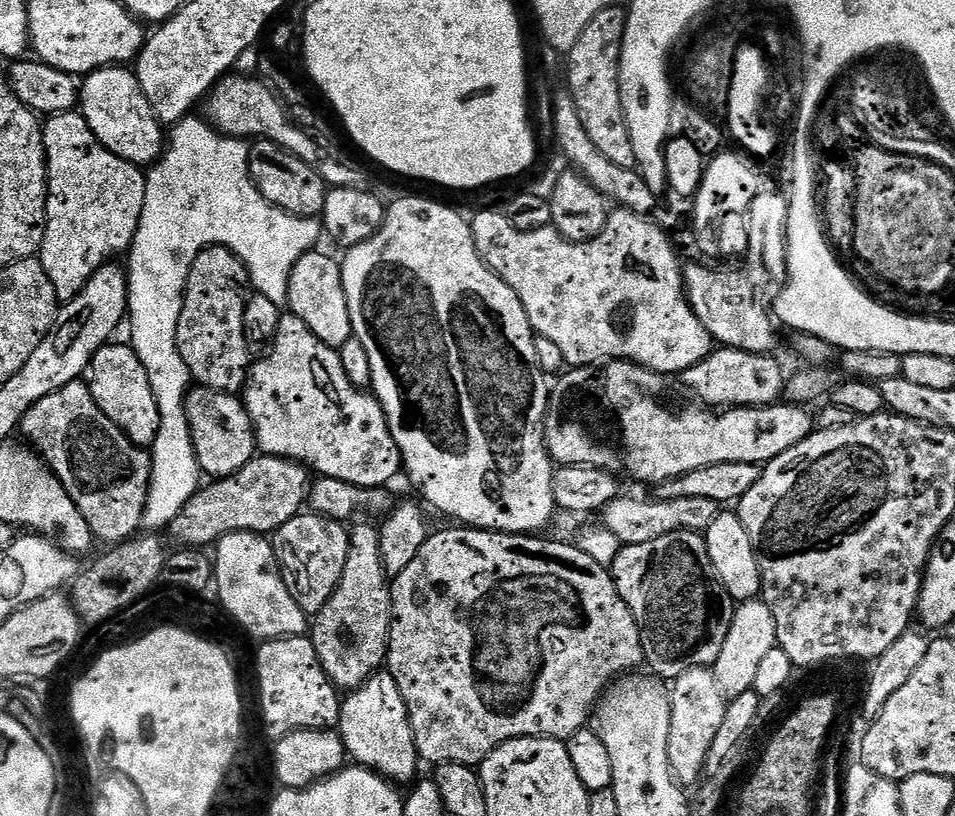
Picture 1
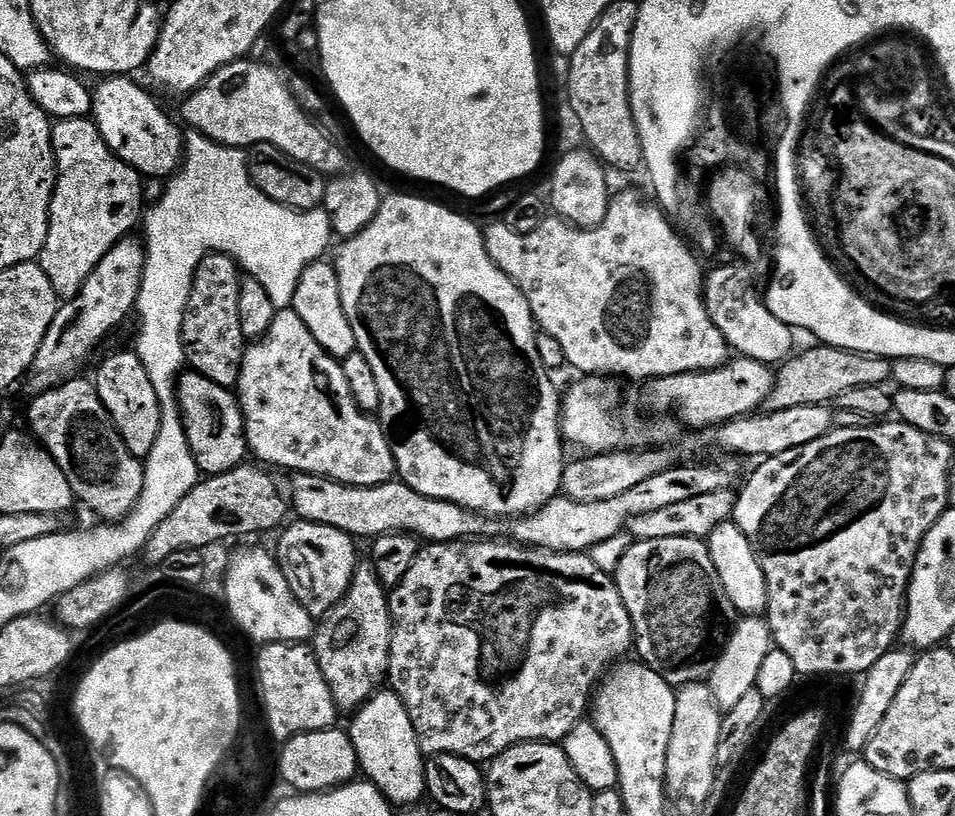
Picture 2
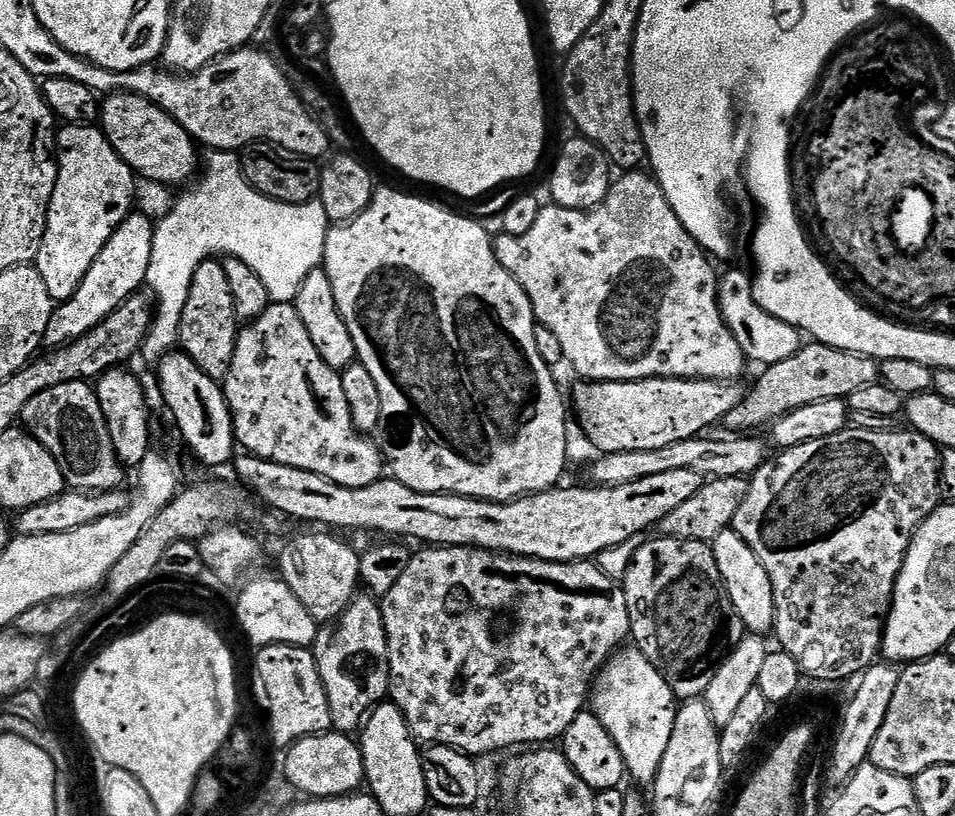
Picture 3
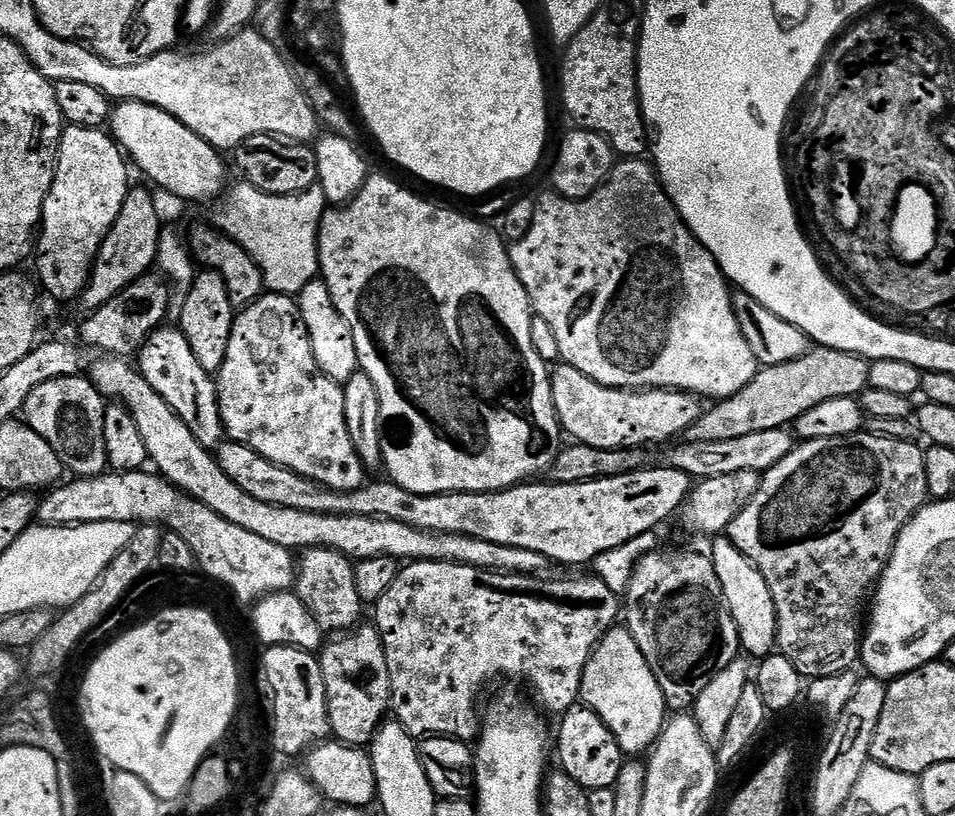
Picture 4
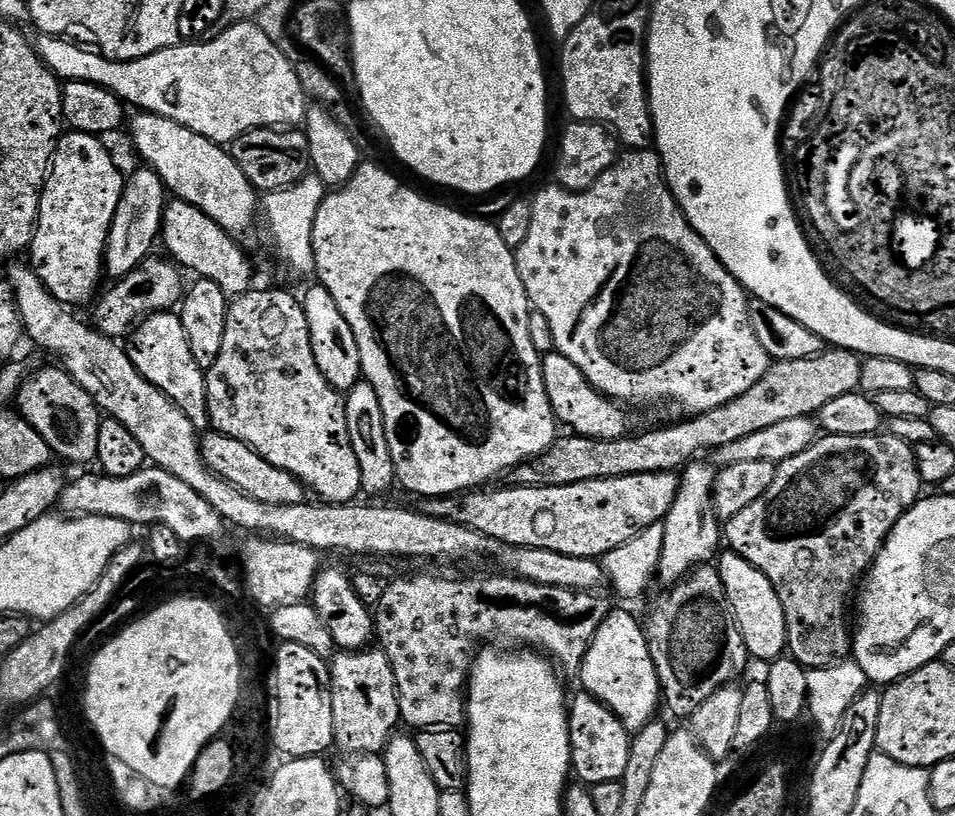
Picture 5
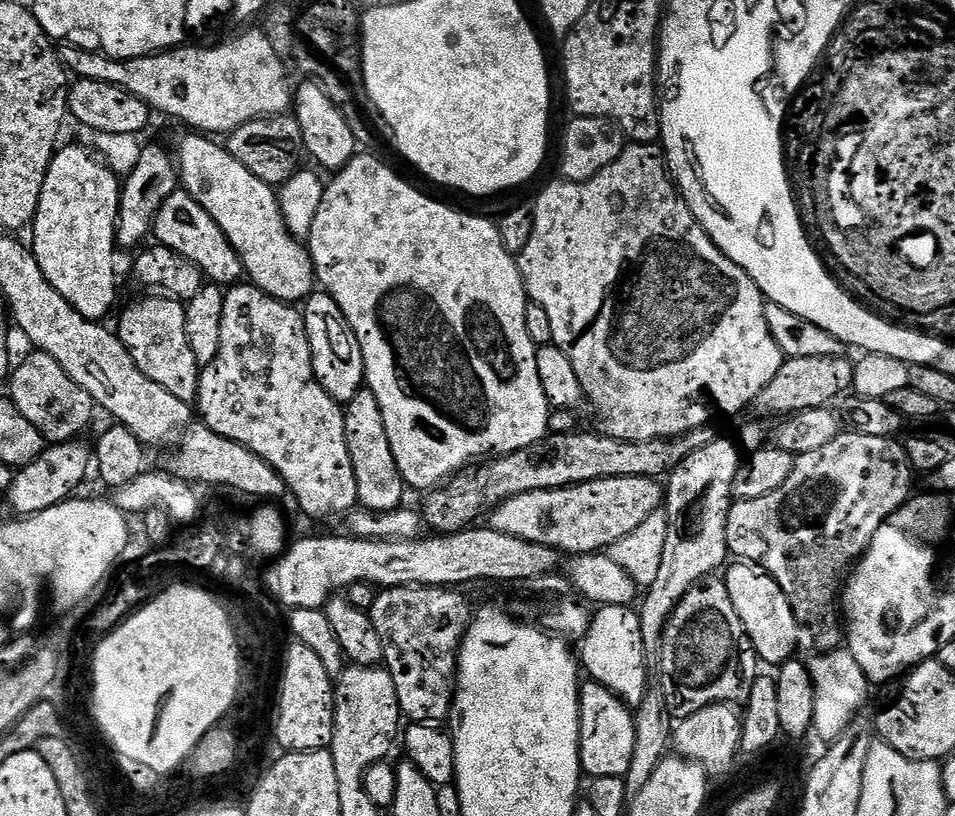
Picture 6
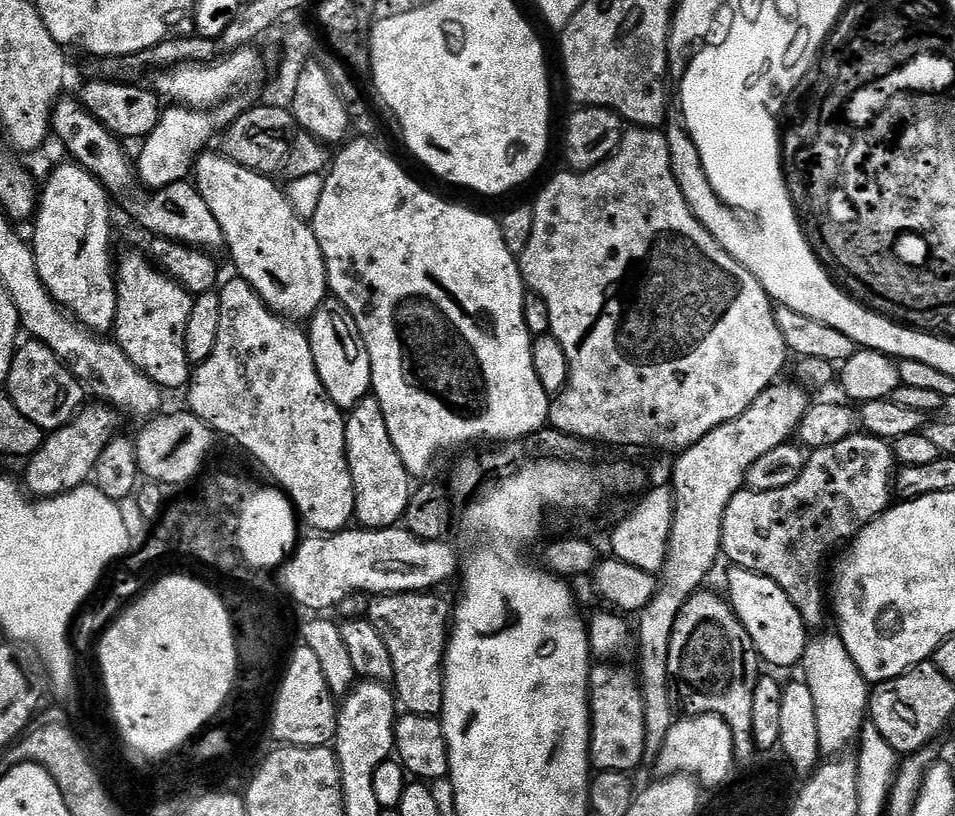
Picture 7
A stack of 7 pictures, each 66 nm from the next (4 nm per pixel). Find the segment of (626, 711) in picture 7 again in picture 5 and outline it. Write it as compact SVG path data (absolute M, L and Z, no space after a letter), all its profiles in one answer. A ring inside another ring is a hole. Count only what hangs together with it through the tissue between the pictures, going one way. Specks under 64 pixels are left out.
M583 690L577 691L576 697L571 697L568 709L568 729L570 730L570 754L572 755L572 772L581 785L591 786L598 782L620 781L626 774L626 765L630 758L632 736L624 724L602 702L595 700L590 693Z

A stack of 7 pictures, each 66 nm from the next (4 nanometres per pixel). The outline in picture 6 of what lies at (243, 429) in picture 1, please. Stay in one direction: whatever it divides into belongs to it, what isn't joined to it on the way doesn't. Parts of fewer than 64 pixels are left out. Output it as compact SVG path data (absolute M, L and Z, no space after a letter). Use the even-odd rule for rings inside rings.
M148 294L145 300L136 300L120 316L118 335L126 350L134 358L138 370L158 382L162 390L170 390L174 398L190 406L197 403L196 391L200 389L200 369L202 365L194 358L190 342L186 338L185 305L164 294Z

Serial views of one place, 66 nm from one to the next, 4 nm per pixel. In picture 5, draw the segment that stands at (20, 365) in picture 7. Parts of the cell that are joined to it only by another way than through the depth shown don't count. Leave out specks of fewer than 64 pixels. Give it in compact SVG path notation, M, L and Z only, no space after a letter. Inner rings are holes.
M63 367L44 368L41 372L33 371L20 388L18 397L18 411L20 415L46 438L46 442L52 448L57 457L70 460L74 464L92 464L98 454L98 430L102 419L102 409L96 405L95 398L74 379Z

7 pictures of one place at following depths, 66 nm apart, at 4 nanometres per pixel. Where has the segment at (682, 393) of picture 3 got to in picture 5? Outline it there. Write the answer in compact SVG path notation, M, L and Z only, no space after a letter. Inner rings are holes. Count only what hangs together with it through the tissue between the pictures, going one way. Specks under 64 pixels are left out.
M558 351L543 353L540 361L542 366L542 382L546 386L546 398L550 398L552 413L557 421L564 424L569 433L598 438L599 440L613 440L629 435L628 416L623 407L609 396L602 396L600 391L584 377L582 370L570 362ZM624 411L624 412L623 412Z

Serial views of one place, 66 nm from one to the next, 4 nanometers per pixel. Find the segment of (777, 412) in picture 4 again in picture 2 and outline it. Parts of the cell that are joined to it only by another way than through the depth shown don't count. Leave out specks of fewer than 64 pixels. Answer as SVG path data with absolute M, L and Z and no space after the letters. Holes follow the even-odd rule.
M815 347L805 352L797 351L775 369L776 384L764 399L763 411L794 410L794 406L815 404L828 406L839 401L846 390L858 390L858 386L884 386L892 379L891 359L851 352L845 348Z

